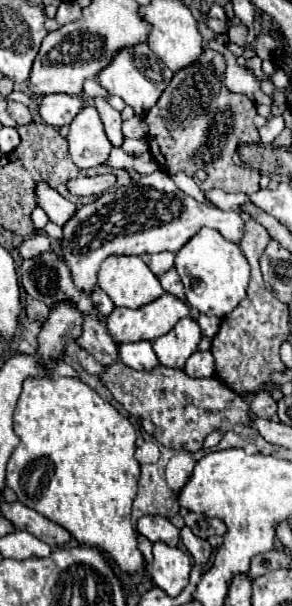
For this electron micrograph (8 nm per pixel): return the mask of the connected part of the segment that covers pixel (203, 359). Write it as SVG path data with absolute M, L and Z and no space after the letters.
M197 350L185 364L185 372L191 378L211 378L215 374L215 360L211 352Z

